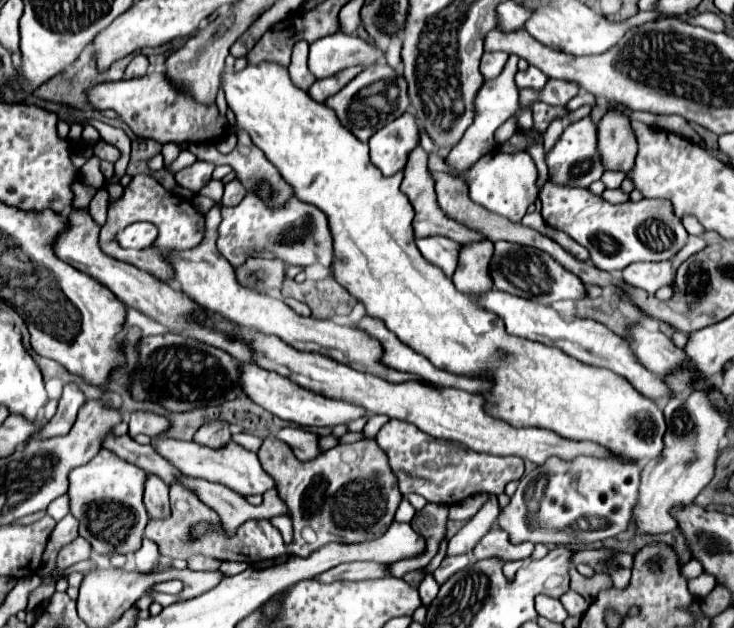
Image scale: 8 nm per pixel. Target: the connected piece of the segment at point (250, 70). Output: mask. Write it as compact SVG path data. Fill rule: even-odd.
M265 61L247 65L243 71L225 69L221 75L221 87L229 109L235 113L235 129L249 133L251 141L293 187L299 201L319 207L329 217L335 249L333 275L351 295L357 297L357 301L365 305L367 315L383 319L389 331L393 331L405 345L425 355L439 369L453 371L457 375L493 375L493 391L485 397L487 411L499 415L507 423L517 427L543 427L565 439L593 441L617 459L643 463L661 455L665 419L655 401L647 399L623 377L607 369L589 367L555 347L507 335L497 315L477 307L471 297L455 289L451 279L419 255L411 229L413 207L407 195L399 189L403 171L393 177L381 175L381 171L369 161L367 143L357 141L353 133L345 131L337 115L333 115L325 103L313 101L303 89L295 87L287 67L275 61Z

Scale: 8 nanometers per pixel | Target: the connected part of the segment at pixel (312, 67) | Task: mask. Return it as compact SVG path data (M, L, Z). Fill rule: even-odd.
M333 33L317 39L309 47L309 71L317 79L325 79L351 65L375 63L381 55L381 49L371 47L357 35Z

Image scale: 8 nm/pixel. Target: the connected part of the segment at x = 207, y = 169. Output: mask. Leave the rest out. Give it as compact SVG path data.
M195 161L191 167L179 171L175 175L177 183L185 189L191 189L191 191L199 191L205 183L209 183L211 179L211 173L213 173L215 165L211 163L205 163L205 161Z

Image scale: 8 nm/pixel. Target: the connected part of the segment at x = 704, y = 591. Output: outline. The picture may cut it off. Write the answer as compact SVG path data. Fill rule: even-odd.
M703 573L703 575L699 575L699 577L695 577L695 579L691 579L689 581L689 591L697 597L697 599L703 599L703 597L707 597L709 593L711 593L711 589L715 587L715 577L713 575L709 575L709 573Z

